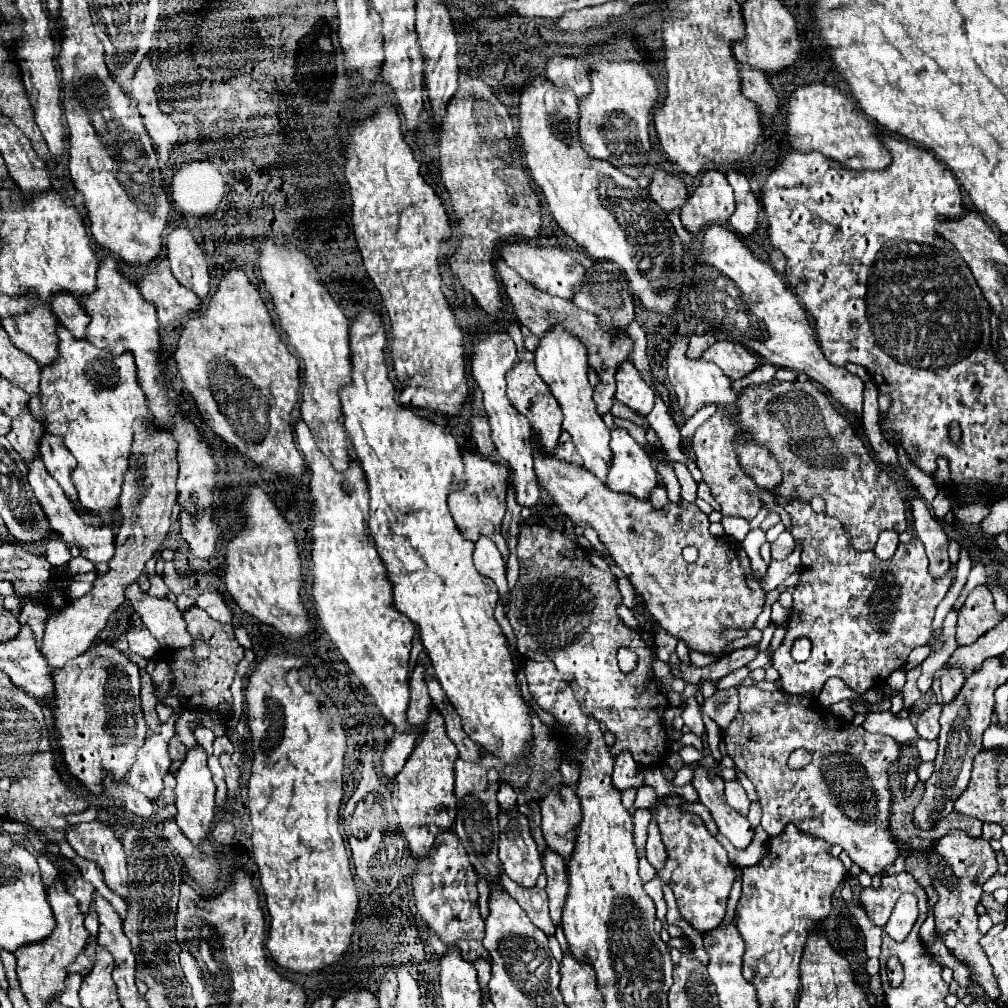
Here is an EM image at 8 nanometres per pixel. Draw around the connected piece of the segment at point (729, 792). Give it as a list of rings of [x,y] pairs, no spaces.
[[[728,780],[728,782],[726,782],[726,802],[728,802],[736,812],[740,812],[742,816],[748,814],[750,800],[748,800],[746,790],[742,788],[742,784],[740,784],[738,780]]]

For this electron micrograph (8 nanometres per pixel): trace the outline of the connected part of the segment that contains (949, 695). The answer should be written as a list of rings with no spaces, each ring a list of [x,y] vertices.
[[[948,668],[948,672],[944,672],[944,676],[940,676],[940,692],[942,692],[944,704],[954,700],[954,696],[958,694],[962,684],[964,684],[964,674],[960,672],[960,668]]]

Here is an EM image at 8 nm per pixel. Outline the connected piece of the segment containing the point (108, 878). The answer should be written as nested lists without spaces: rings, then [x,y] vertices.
[[[94,820],[88,824],[70,826],[66,838],[80,856],[98,862],[102,866],[106,886],[112,888],[122,898],[126,898],[128,894],[126,856],[114,828],[110,824],[104,824],[102,820]]]

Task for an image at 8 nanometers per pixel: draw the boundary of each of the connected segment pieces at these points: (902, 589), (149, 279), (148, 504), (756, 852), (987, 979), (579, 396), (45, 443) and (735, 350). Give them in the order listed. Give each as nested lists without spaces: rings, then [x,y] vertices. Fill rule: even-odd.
[[[776,494],[780,506],[792,518],[790,534],[794,540],[802,542],[802,570],[800,582],[794,590],[794,610],[788,624],[788,634],[778,650],[772,654],[772,666],[780,672],[782,690],[788,694],[802,694],[806,698],[816,698],[824,686],[824,682],[832,676],[840,678],[854,692],[862,694],[868,688],[884,684],[890,672],[902,668],[906,664],[908,654],[922,644],[934,644],[934,650],[940,648],[944,636],[932,638],[932,618],[940,600],[946,596],[952,586],[952,572],[948,570],[940,580],[930,576],[928,558],[924,552],[924,544],[918,538],[912,538],[906,544],[900,544],[896,554],[890,560],[878,560],[874,552],[856,552],[850,544],[850,536],[842,528],[836,518],[828,518],[826,514],[816,514],[808,502],[790,500]],[[798,638],[808,638],[812,642],[812,654],[806,662],[794,662],[790,650]]]
[[[158,258],[154,262],[154,270],[136,278],[136,286],[142,298],[156,306],[162,328],[172,326],[174,320],[188,316],[200,308],[200,298],[172,276],[164,258]]]
[[[136,420],[134,442],[132,442],[132,464],[124,474],[122,494],[116,506],[120,512],[120,526],[116,530],[116,554],[110,560],[110,572],[94,580],[94,588],[78,600],[70,600],[60,614],[48,620],[44,630],[42,654],[52,668],[62,668],[68,660],[86,652],[102,628],[108,616],[124,602],[124,588],[134,582],[144,564],[162,546],[170,528],[170,516],[178,498],[178,460],[176,460],[176,438],[168,430],[144,426]]]
[[[760,828],[760,832],[756,830],[752,844],[750,844],[748,848],[744,848],[744,850],[734,848],[732,842],[726,840],[726,838],[720,836],[720,834],[716,834],[716,840],[726,848],[730,860],[732,860],[736,866],[752,866],[752,864],[758,864],[758,862],[764,858],[766,850],[768,850],[768,834],[766,834],[766,830],[762,830],[762,828]]]
[[[954,830],[946,836],[942,836],[934,846],[928,846],[922,852],[922,858],[928,862],[928,872],[932,876],[932,886],[938,892],[938,902],[934,908],[936,918],[936,932],[944,938],[948,950],[964,960],[972,968],[974,980],[986,990],[986,994],[996,1000],[998,986],[992,976],[992,966],[988,964],[984,950],[980,946],[982,934],[978,932],[978,914],[976,904],[982,896],[982,884],[998,872],[998,854],[992,850],[992,846],[980,836],[972,838],[964,830]]]
[[[552,324],[552,328],[544,336],[540,336],[540,344],[534,352],[534,362],[536,362],[538,374],[548,384],[552,396],[558,400],[562,408],[562,414],[564,414],[562,428],[570,432],[574,446],[584,460],[584,468],[588,468],[600,480],[604,480],[606,470],[612,460],[612,452],[608,446],[610,430],[604,426],[602,418],[596,414],[596,404],[592,400],[594,388],[590,386],[588,376],[586,376],[588,374],[588,354],[586,354],[584,344],[580,344],[578,336],[572,336],[572,332],[568,332],[562,324]]]
[[[50,432],[42,434],[42,438],[40,438],[40,456],[46,464],[48,474],[62,486],[66,496],[72,502],[78,502],[76,488],[74,488],[72,478],[70,478],[72,468],[76,468],[76,460],[70,456],[70,452],[64,448],[62,440],[56,434],[50,434]]]
[[[714,342],[702,356],[720,366],[720,370],[732,380],[746,376],[758,366],[756,356],[752,356],[742,344],[736,342]]]

